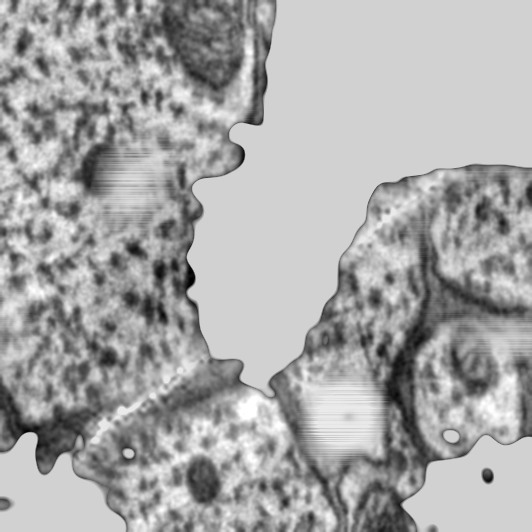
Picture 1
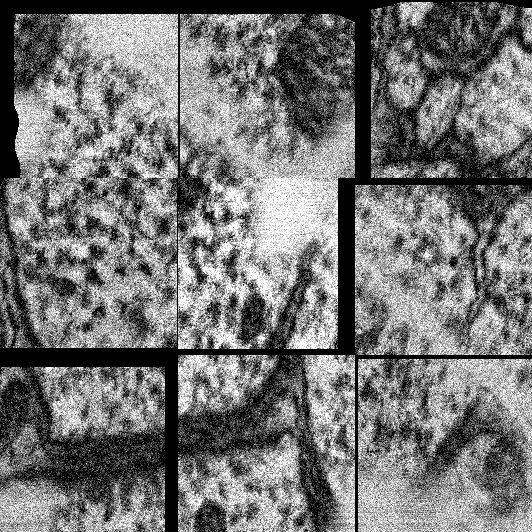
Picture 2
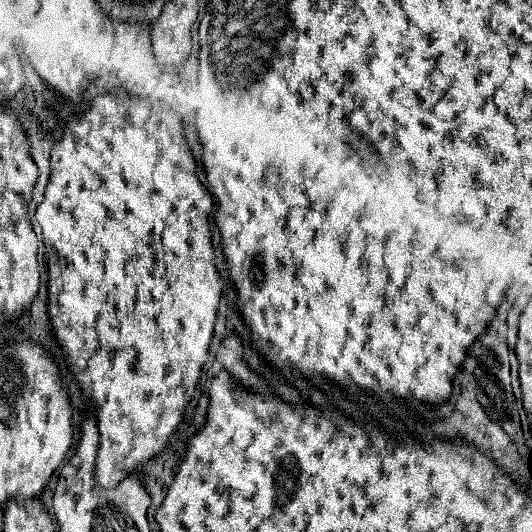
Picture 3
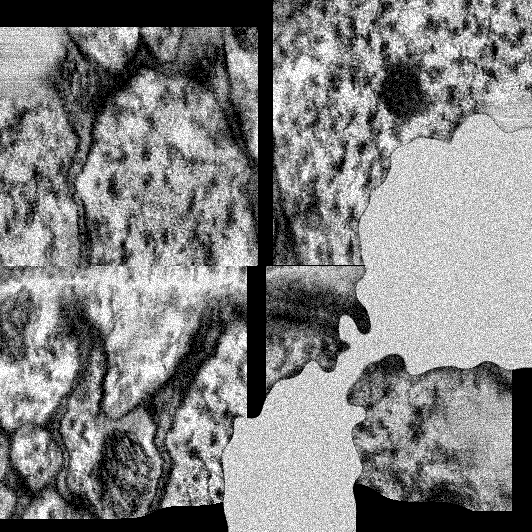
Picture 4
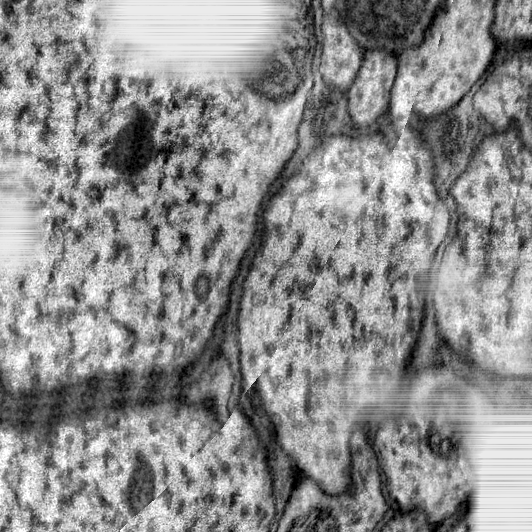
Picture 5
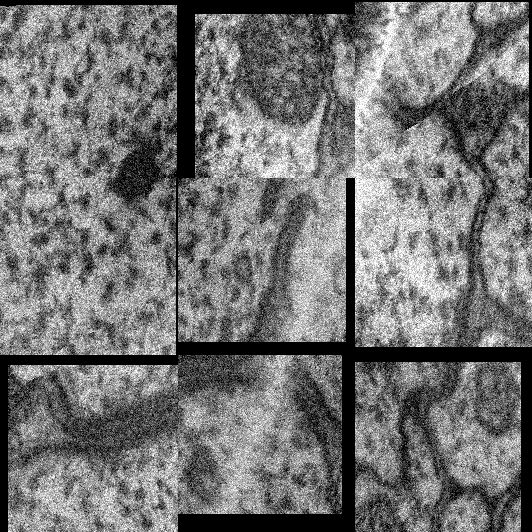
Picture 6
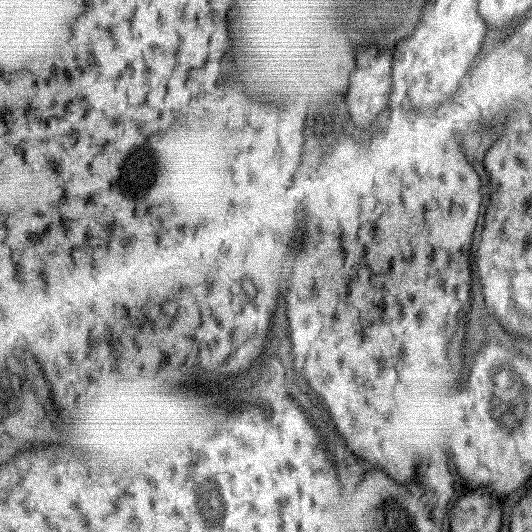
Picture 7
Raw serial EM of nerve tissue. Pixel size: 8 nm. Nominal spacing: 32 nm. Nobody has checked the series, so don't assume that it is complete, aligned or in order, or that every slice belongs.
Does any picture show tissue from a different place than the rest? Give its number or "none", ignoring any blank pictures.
none

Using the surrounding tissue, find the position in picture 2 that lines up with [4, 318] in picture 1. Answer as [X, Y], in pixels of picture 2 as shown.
[69, 308]

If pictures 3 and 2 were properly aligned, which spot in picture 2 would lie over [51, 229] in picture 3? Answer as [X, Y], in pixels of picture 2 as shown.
[461, 306]

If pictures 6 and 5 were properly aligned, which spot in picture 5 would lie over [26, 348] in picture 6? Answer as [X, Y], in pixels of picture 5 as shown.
[3, 311]

